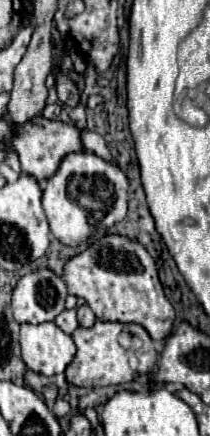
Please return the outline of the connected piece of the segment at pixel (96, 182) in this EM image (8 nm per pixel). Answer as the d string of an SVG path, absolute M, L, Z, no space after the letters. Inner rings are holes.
M71 153L43 191L43 209L53 237L67 247L85 243L91 235L113 227L127 215L127 177L95 153Z

